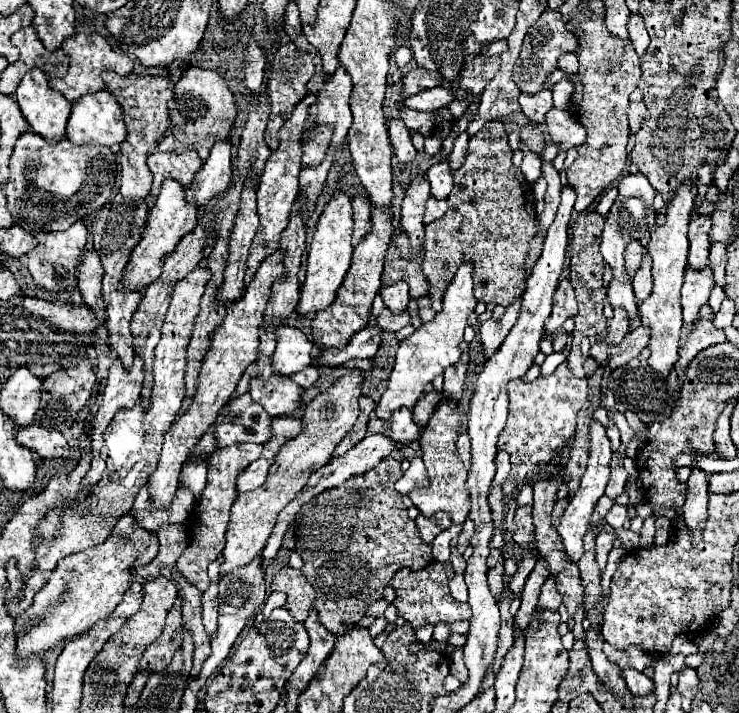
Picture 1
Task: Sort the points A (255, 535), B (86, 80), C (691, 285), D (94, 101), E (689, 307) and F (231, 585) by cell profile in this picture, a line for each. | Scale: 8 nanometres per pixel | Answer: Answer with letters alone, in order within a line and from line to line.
A
B
C E
D
F

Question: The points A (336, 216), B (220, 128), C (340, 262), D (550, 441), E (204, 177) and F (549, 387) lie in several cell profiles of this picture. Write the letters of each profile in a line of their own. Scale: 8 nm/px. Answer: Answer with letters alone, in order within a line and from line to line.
A C
B
D F
E

